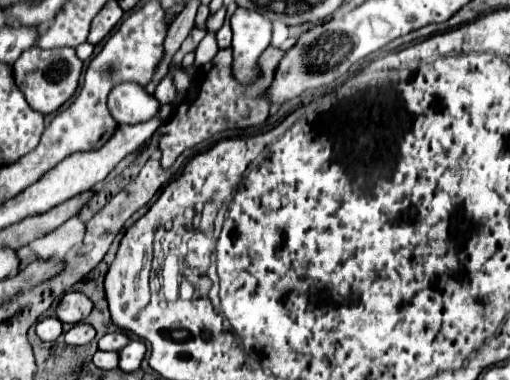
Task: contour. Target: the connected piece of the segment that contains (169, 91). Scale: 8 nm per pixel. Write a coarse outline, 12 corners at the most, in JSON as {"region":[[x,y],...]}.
{"region":[[170,75],[156,87],[156,99],[170,99],[176,103],[178,93],[172,85]]}

